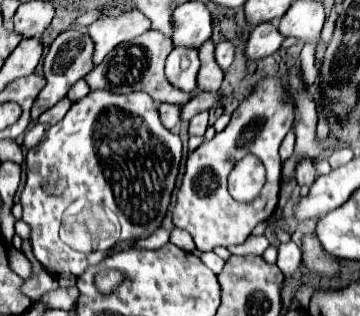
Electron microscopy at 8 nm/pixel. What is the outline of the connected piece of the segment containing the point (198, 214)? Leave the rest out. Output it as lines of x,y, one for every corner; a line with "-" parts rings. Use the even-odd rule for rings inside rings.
263,79
231,115
229,125
211,141
203,141
195,151
189,153
185,177
173,209
173,223
175,227
191,233
199,251
241,245
259,221
265,221
275,213
281,185
279,145
291,125
291,101
285,99
283,85
277,79
-
245,155
255,155
263,161
267,169
267,183
255,201
237,203
227,191
227,177
237,159
243,159

